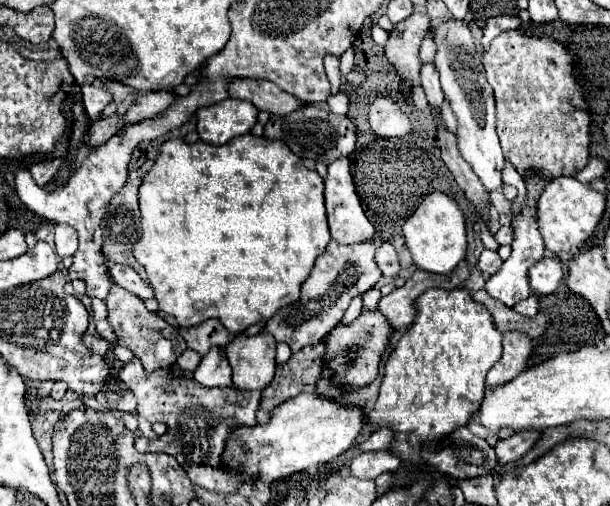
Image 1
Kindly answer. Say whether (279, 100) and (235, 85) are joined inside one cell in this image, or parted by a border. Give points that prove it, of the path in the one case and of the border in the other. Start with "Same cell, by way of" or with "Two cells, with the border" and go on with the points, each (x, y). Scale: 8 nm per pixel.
Same cell, by way of (278, 101), (253, 86)

